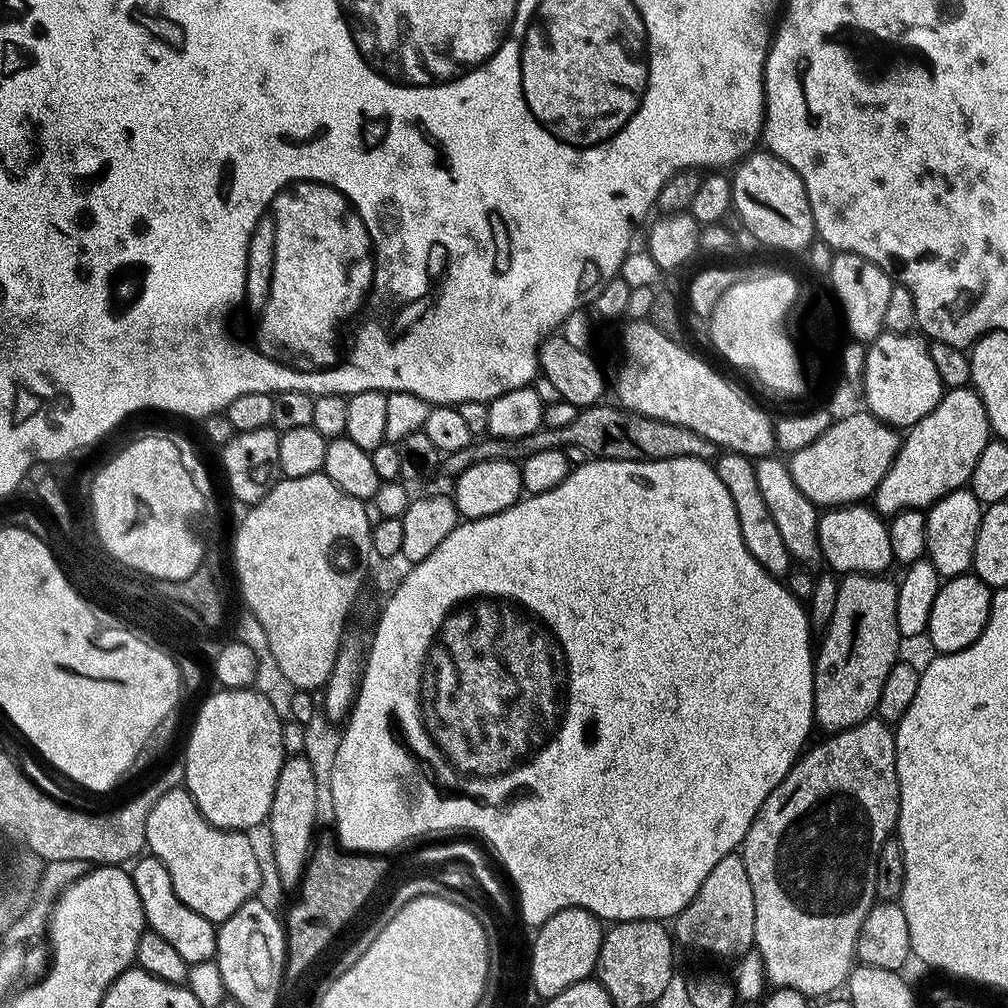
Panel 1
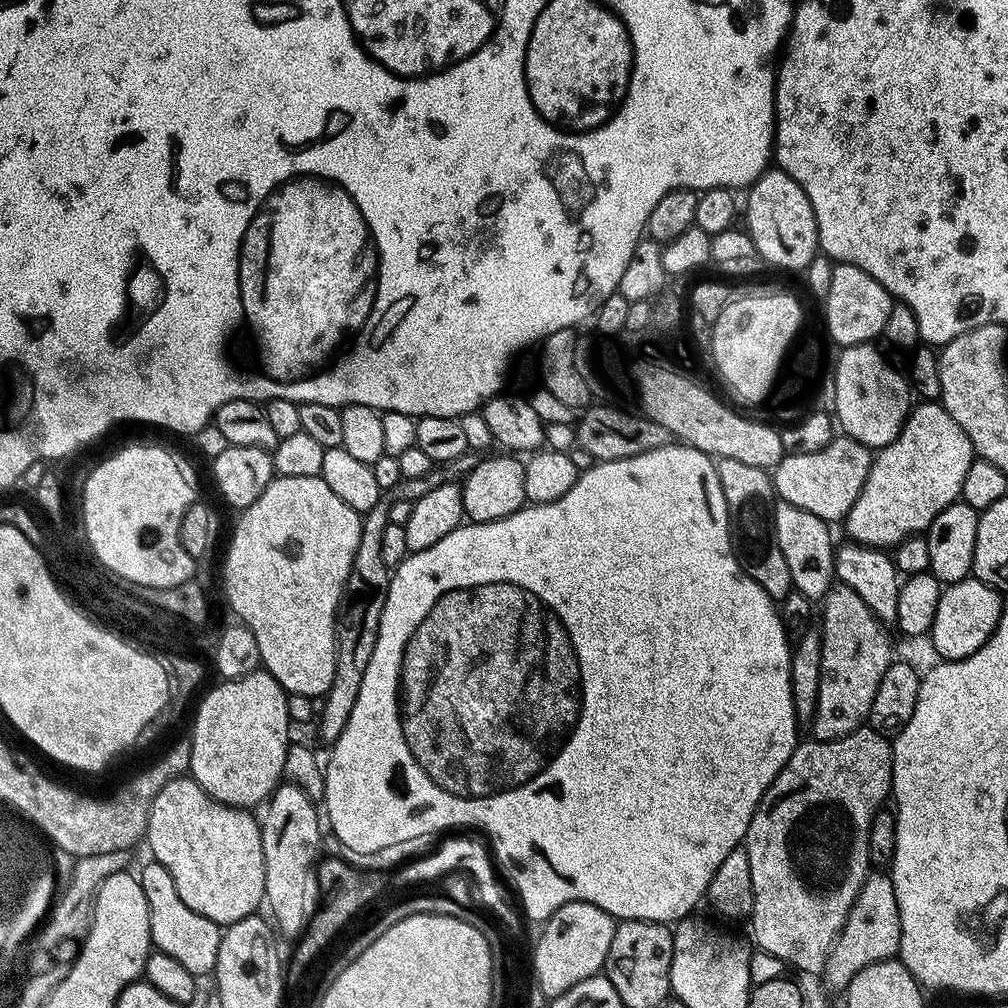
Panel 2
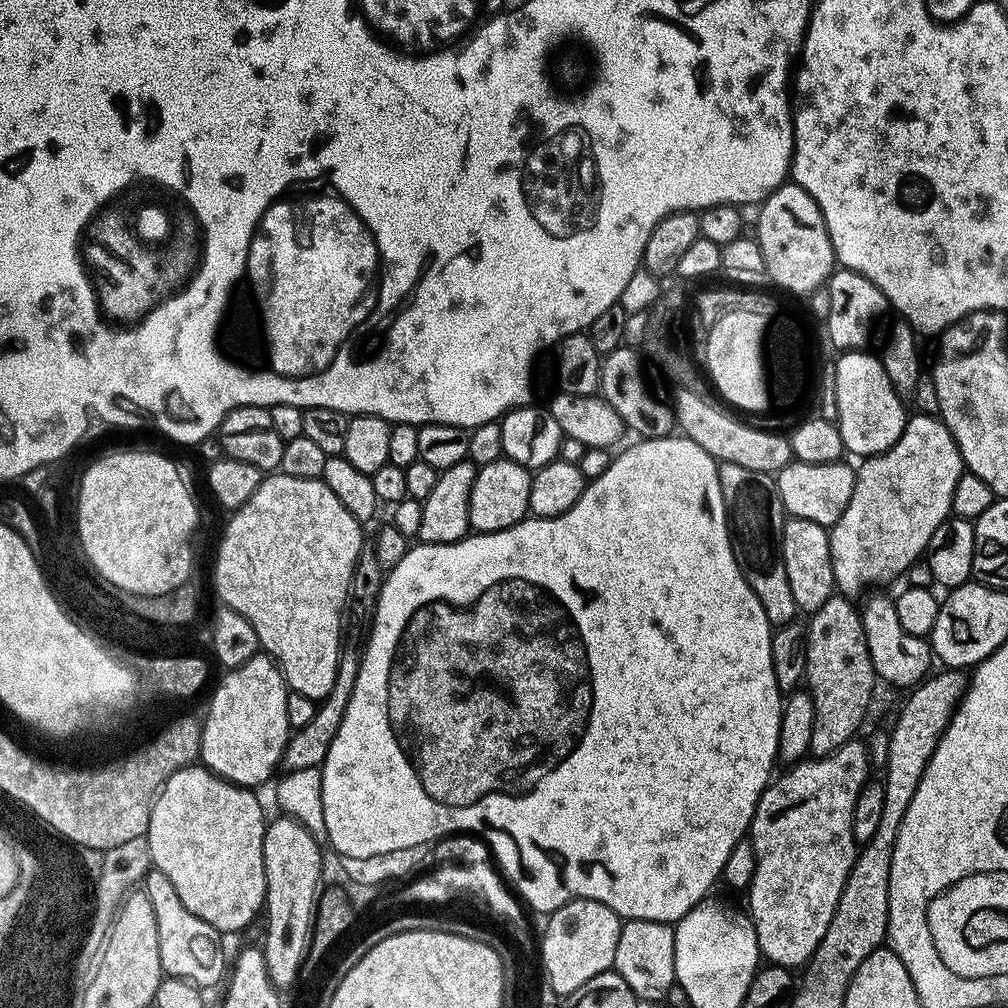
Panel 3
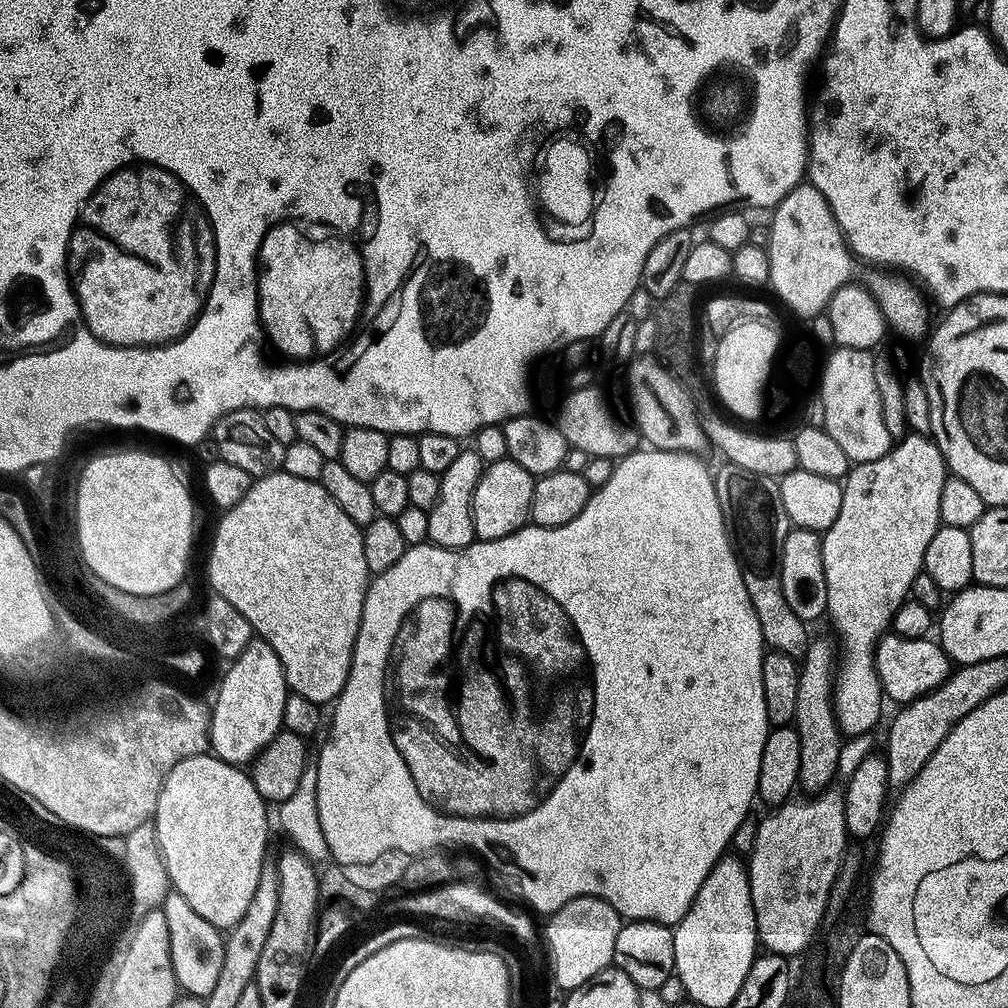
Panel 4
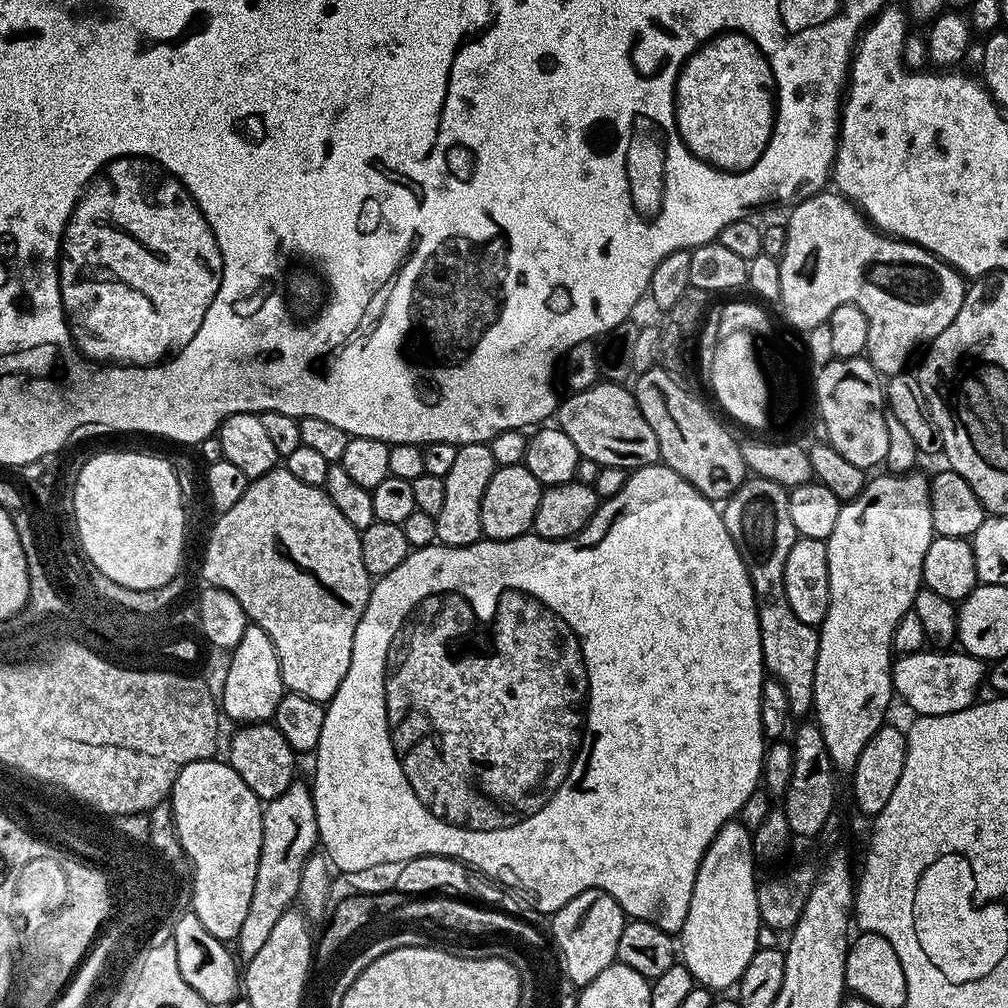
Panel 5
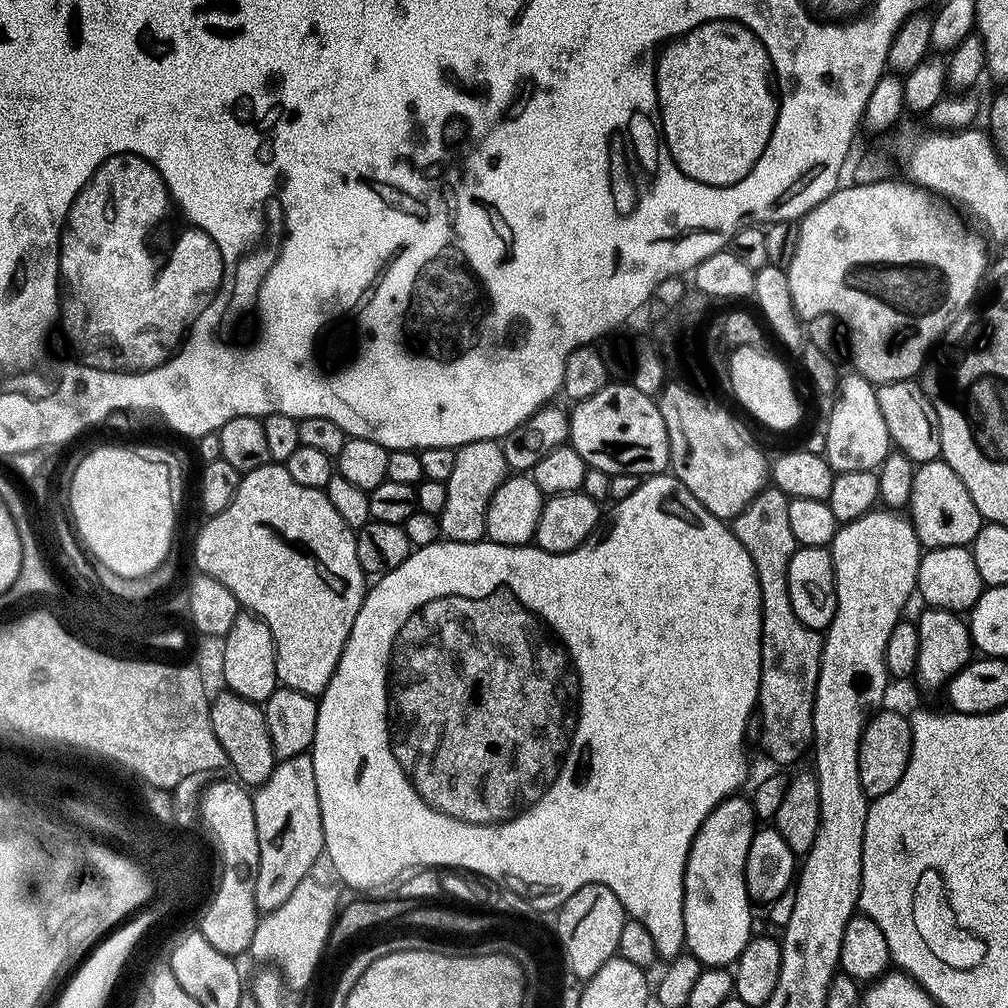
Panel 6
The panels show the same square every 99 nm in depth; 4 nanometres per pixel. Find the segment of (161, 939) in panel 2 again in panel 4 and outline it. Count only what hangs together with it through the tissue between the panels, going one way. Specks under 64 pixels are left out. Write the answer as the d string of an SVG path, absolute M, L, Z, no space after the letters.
M175 890L165 898L162 910L166 914L166 927L170 930L170 958L177 985L187 995L208 996L218 982L218 974L222 974L225 937L221 929L206 922L206 918L202 918L202 914L198 914L198 910L194 910L194 906L190 906L190 902L186 902L186 898Z

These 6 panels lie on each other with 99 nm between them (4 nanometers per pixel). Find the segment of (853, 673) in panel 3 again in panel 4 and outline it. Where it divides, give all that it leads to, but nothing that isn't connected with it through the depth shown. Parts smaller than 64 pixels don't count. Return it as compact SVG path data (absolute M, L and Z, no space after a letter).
M813 639L802 653L799 665L798 702L794 726L802 742L802 766L800 767L799 787L805 793L823 792L833 783L836 771L840 768L840 740L842 733L836 720L834 703L834 681L838 671L838 648L828 640Z

